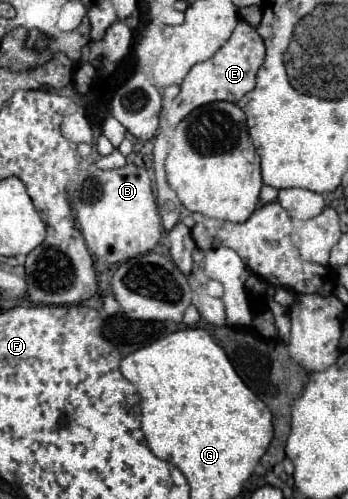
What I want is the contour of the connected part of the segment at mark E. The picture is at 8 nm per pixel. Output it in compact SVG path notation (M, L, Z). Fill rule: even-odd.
M239 22L237 28L233 30L231 38L205 62L195 64L189 74L185 76L183 84L181 84L181 92L177 94L177 98L173 100L171 108L167 110L167 124L169 126L177 126L191 110L209 104L209 102L217 102L217 100L227 100L227 102L239 102L247 92L251 92L255 88L255 74L261 68L265 58L265 46L261 36L257 34L257 30L253 26L249 26L247 22Z

